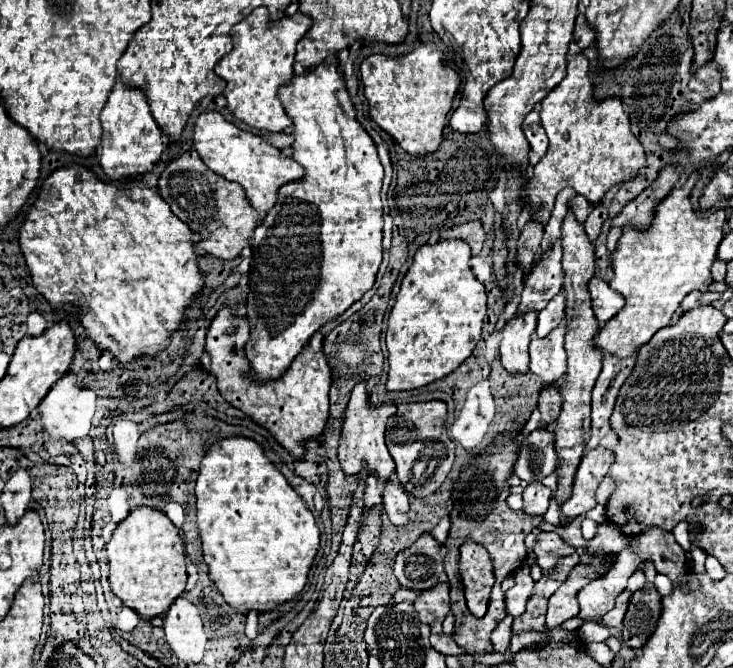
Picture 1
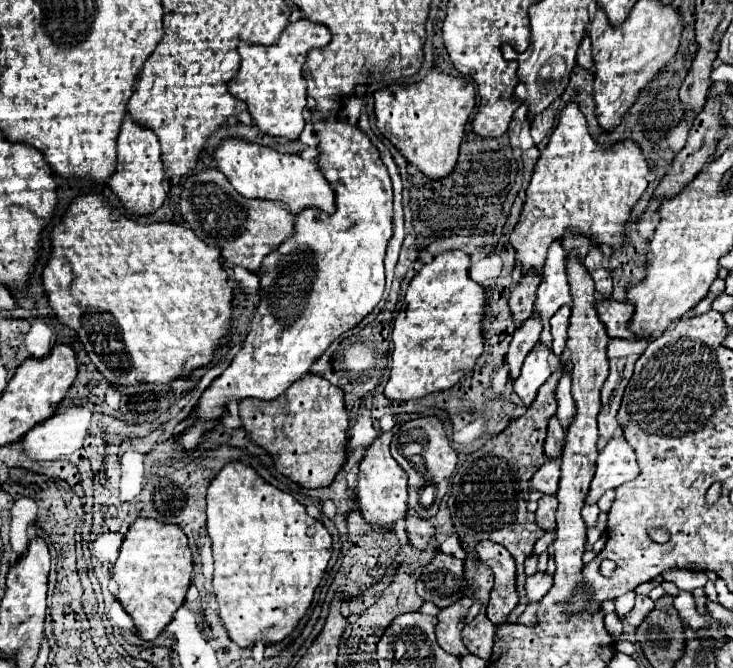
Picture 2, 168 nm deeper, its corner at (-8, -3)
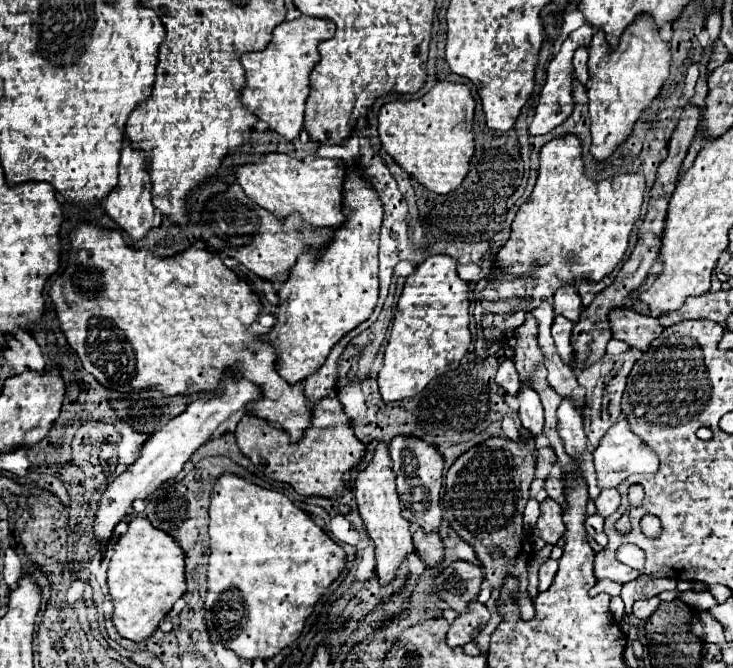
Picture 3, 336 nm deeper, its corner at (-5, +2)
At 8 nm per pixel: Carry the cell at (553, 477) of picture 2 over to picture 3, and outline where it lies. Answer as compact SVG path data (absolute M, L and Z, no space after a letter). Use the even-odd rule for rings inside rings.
M549 476L549 480L545 480L545 490L547 490L547 494L549 494L551 500L561 500L563 492L565 492L565 484L563 484L561 478Z

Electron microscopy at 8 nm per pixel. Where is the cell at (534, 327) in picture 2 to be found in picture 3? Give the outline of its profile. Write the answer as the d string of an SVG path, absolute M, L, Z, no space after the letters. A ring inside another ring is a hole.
M505 360L505 362L499 366L499 372L497 372L497 376L495 376L495 382L497 382L499 388L505 390L505 394L517 396L517 390L521 390L521 382L519 382L519 376L517 376L515 362L513 362L513 360Z

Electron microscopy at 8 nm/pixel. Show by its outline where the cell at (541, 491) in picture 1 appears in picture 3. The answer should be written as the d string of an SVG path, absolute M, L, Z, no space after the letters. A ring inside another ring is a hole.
M547 498L541 504L541 516L535 526L535 534L539 534L547 544L555 546L559 538L565 534L565 524L563 524L563 508L555 500Z

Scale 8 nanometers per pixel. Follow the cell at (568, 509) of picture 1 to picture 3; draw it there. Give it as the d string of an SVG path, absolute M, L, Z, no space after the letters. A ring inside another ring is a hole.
M619 418L607 430L607 434L601 440L601 444L593 452L593 460L595 460L599 488L615 488L631 474L639 474L639 472L649 472L651 474L651 472L657 472L657 468L659 468L657 454L637 434L631 432L629 422L625 418Z

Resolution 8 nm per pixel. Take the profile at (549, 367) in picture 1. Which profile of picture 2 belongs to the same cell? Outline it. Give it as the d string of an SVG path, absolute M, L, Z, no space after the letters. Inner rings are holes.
M560 357L560 361L564 363L564 377L560 377L558 387L556 387L556 401L558 401L556 417L560 419L560 423L566 429L572 421L572 415L574 415L574 401L572 401L572 395L570 395L570 369L568 369L568 363L564 361L564 357Z

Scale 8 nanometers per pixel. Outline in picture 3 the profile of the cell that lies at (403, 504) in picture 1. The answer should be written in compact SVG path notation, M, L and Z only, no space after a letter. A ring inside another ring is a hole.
M417 528L413 532L413 542L415 542L415 548L417 548L417 554L421 556L421 560L435 568L443 562L445 558L445 546L443 546L443 540L439 538L437 532L423 532L421 528Z

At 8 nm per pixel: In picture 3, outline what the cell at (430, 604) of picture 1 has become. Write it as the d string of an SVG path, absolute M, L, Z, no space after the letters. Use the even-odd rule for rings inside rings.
M471 602L469 604L469 612L461 614L449 628L447 632L447 644L451 648L455 646L465 646L467 642L473 640L473 636L477 636L477 632L481 632L481 628L485 628L485 624L491 620L489 610L479 604L479 602Z

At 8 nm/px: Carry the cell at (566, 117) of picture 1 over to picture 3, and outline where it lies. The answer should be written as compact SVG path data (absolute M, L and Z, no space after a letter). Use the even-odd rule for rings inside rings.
M577 136L555 138L541 150L541 168L537 184L525 204L521 204L513 224L511 224L511 238L531 238L523 244L507 244L497 252L497 258L511 258L511 272L513 274L529 274L537 280L537 288L541 290L559 290L567 284L577 284L581 280L599 282L603 276L611 274L613 268L623 260L631 228L639 218L639 210L643 204L645 192L645 178L641 172L637 174L619 174L611 180L593 182L583 172L581 160L581 142Z

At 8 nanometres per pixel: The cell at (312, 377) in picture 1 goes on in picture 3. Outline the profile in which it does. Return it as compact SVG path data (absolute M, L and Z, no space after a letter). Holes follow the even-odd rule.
M323 398L319 404L313 406L313 422L297 444L291 444L289 436L279 428L273 428L269 422L251 414L245 414L241 418L235 436L241 452L267 478L291 484L295 492L299 492L301 496L323 496L323 498L343 496L345 490L343 474L355 468L365 456L365 444L355 438L339 398Z

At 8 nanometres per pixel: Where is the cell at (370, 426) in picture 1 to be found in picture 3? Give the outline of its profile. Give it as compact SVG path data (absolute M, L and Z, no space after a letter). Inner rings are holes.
M381 442L377 444L375 456L371 460L371 464L367 466L367 470L363 470L357 478L357 504L359 504L359 514L363 518L365 530L369 534L369 538L375 544L375 558L377 558L377 576L379 582L383 586L387 586L399 566L403 564L403 560L415 552L413 546L413 538L411 538L411 530L409 530L409 522L403 520L401 516L401 502L395 490L395 476L391 470L391 458L389 458L389 450L387 446Z

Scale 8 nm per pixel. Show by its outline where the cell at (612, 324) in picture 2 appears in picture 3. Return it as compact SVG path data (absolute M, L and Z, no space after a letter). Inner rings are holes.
M633 308L613 310L609 318L613 338L627 342L631 348L637 348L641 352L645 352L645 348L649 348L649 344L663 332L663 326L657 318L639 314Z

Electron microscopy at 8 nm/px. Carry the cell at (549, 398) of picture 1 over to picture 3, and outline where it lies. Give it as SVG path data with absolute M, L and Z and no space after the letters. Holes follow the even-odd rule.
M541 448L537 450L537 468L535 468L535 478L545 480L553 472L553 466L557 462L557 456L553 448Z

